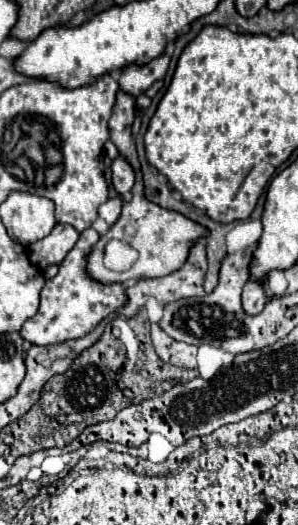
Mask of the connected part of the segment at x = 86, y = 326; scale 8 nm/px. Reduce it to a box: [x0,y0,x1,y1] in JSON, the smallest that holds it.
[21,228,127,346]

